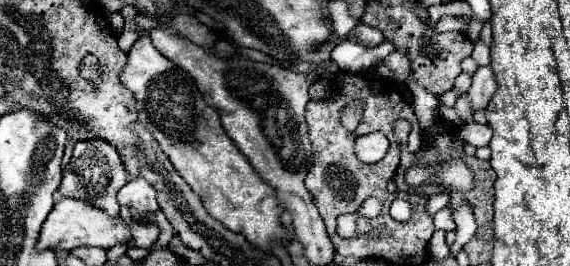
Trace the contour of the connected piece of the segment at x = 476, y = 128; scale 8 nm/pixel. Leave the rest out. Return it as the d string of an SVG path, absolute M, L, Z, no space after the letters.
M472 122L472 124L464 124L464 126L458 130L458 136L460 136L464 142L480 148L480 146L486 146L486 144L490 142L492 130L490 130L488 124L484 126L484 124Z

